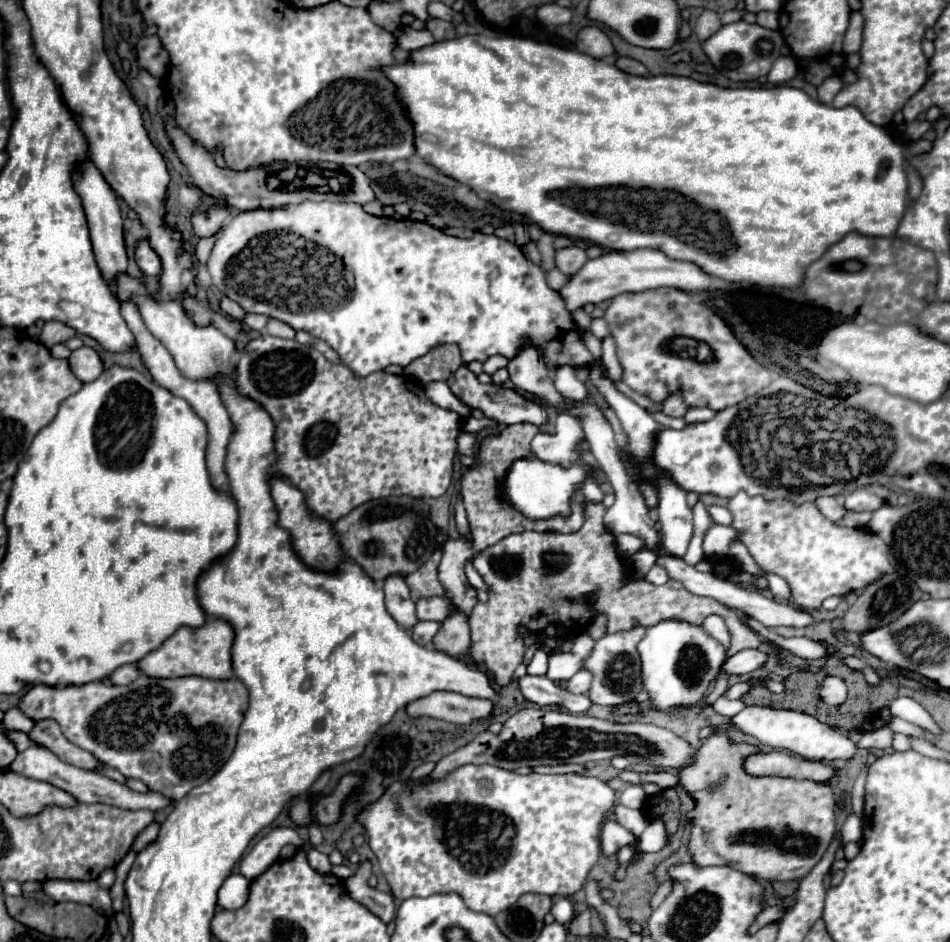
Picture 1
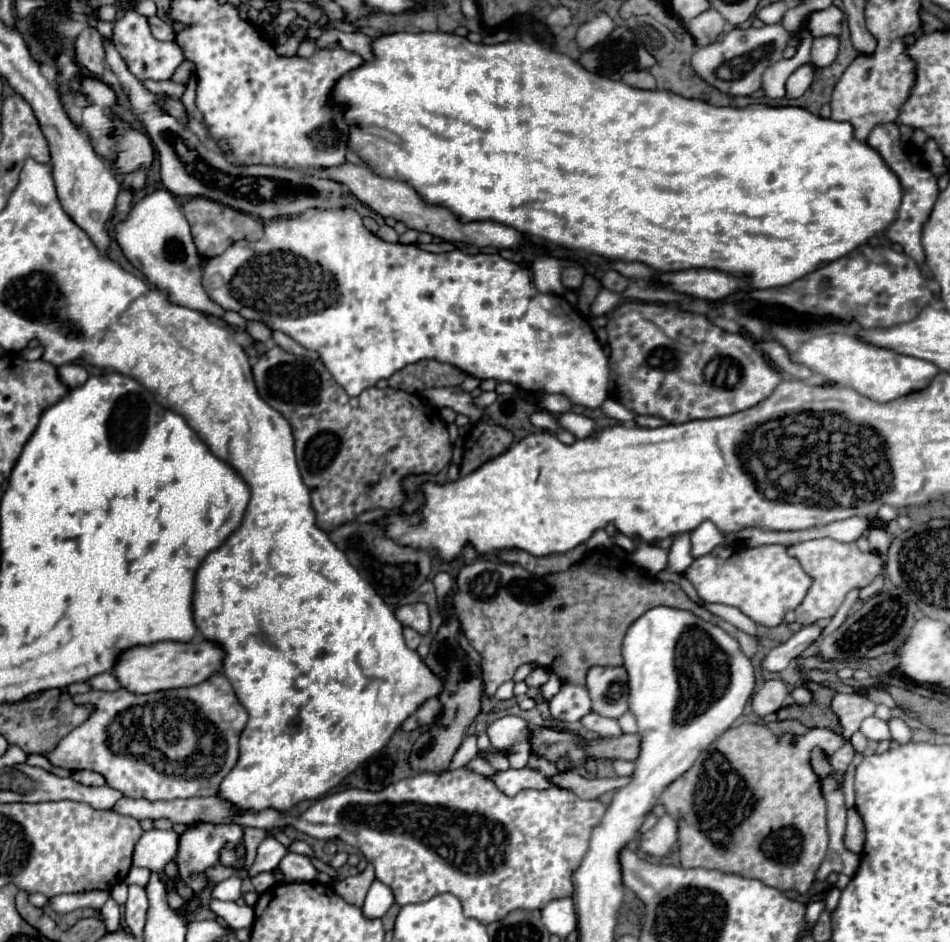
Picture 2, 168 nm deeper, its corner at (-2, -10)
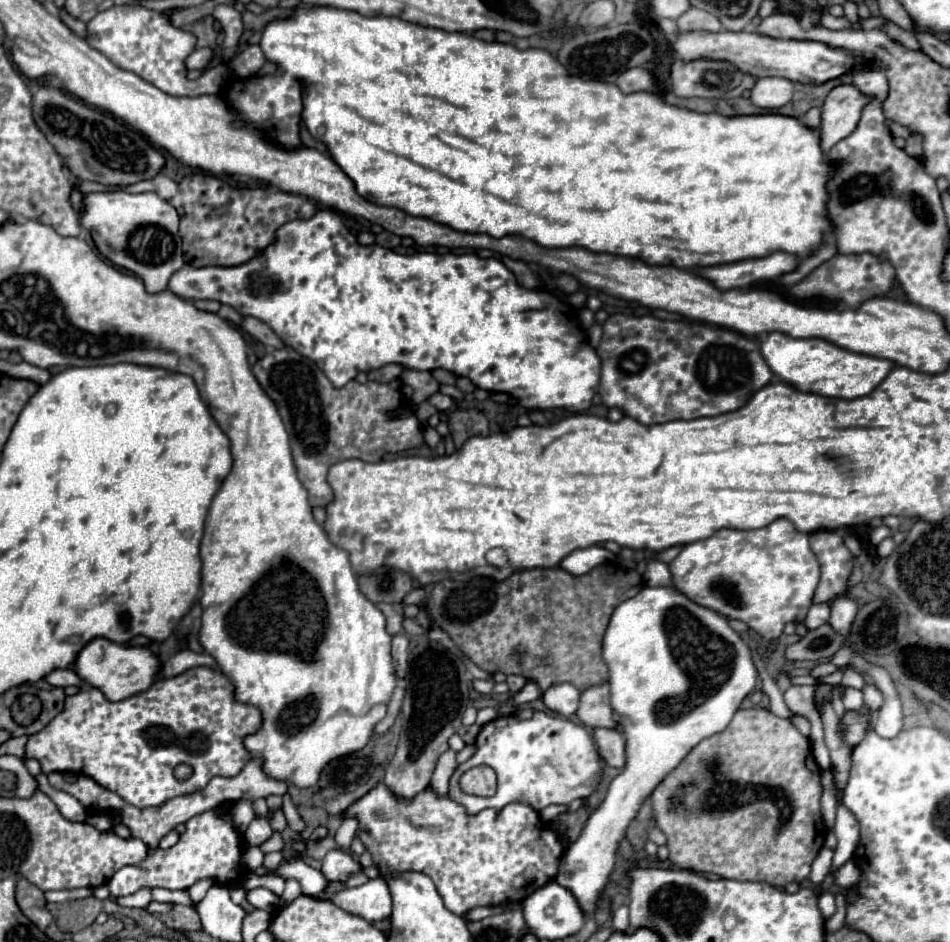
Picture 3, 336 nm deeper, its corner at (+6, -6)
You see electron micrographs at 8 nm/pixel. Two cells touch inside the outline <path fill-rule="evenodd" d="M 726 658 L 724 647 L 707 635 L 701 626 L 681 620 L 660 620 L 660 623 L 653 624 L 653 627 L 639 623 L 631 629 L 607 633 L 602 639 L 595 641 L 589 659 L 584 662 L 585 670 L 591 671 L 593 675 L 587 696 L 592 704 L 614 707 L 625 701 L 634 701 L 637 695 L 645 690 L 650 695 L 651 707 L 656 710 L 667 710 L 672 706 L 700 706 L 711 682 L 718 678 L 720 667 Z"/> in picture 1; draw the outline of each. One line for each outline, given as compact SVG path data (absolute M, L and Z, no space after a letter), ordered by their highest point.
M660 620L653 627L646 627L637 651L641 657L643 687L650 695L651 707L656 710L667 710L672 706L700 706L727 658L724 647L707 635L701 626L681 620Z
M636 624L635 627L617 633L607 633L602 639L595 641L589 659L585 660L585 670L591 671L593 678L587 696L592 704L614 707L625 701L634 701L644 690L641 678L641 657L637 651L640 640L644 639L646 625Z

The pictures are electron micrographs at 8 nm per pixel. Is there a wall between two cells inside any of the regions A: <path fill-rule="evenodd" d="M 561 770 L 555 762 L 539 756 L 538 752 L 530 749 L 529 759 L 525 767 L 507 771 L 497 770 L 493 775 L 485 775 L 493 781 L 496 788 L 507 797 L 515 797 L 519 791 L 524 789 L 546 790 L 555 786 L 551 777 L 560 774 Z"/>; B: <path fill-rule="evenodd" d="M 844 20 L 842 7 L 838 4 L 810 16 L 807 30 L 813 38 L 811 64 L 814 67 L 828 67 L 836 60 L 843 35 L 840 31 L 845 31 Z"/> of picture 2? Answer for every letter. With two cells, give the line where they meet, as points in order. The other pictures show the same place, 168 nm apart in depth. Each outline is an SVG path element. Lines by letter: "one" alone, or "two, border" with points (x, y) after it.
A: one
B: two, border (841, 37), (826, 35), (813, 38)

